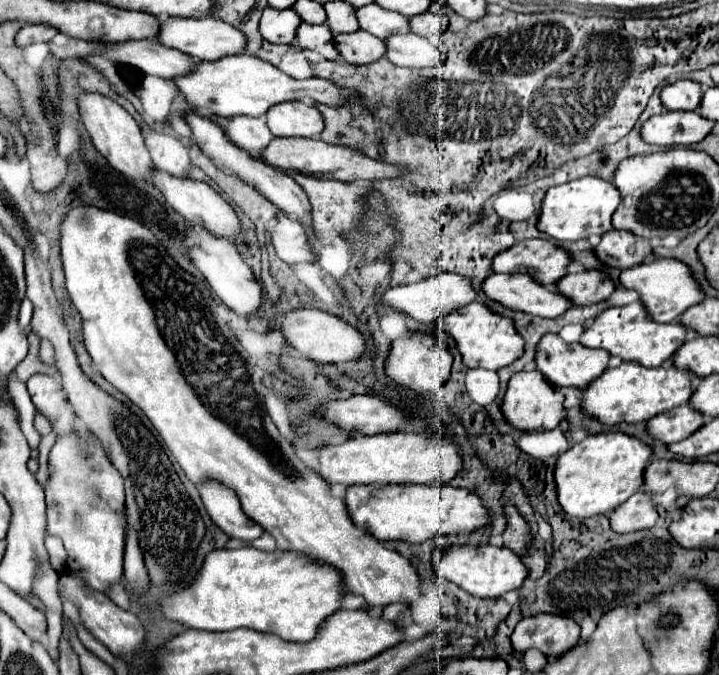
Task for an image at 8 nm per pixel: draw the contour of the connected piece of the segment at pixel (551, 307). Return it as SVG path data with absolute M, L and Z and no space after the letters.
M493 274L483 282L483 290L509 310L541 318L559 318L573 306L557 288L541 284L529 274Z

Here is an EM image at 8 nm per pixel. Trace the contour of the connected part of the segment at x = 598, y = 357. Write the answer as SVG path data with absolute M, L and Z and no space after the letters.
M547 334L541 338L537 346L537 368L545 374L545 378L557 388L587 388L597 376L601 376L609 364L611 354L605 350L587 348L583 344L567 344L557 334Z

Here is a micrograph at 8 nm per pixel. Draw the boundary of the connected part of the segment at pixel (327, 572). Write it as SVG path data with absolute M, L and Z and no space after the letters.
M243 546L237 550L223 548L209 552L193 584L175 596L163 598L161 608L169 620L181 622L187 628L195 630L225 632L235 628L253 628L259 632L277 634L289 642L309 642L317 636L323 620L341 608L343 596L345 596L343 574L337 568L289 550L263 552L253 546Z

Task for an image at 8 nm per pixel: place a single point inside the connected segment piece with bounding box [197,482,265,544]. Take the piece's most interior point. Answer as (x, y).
(223, 507)

